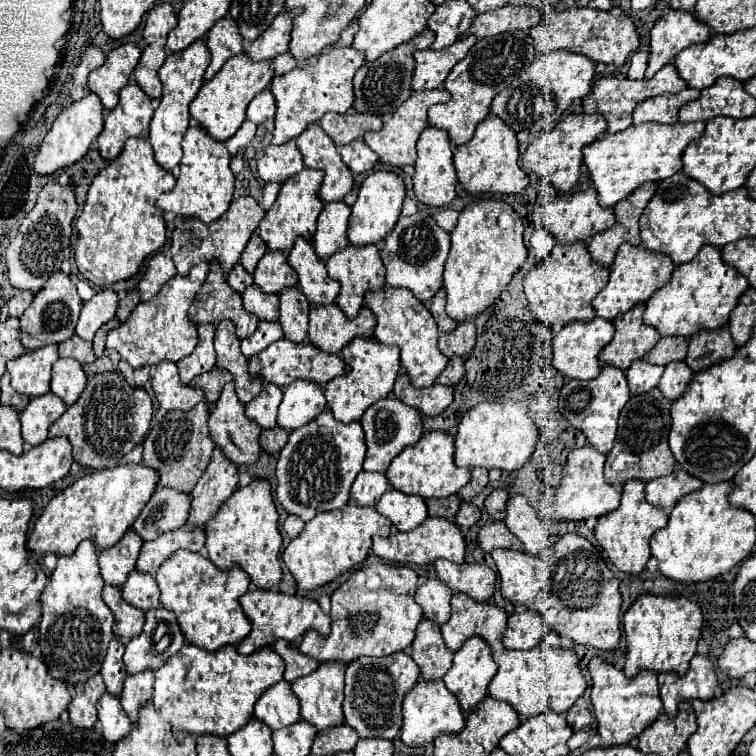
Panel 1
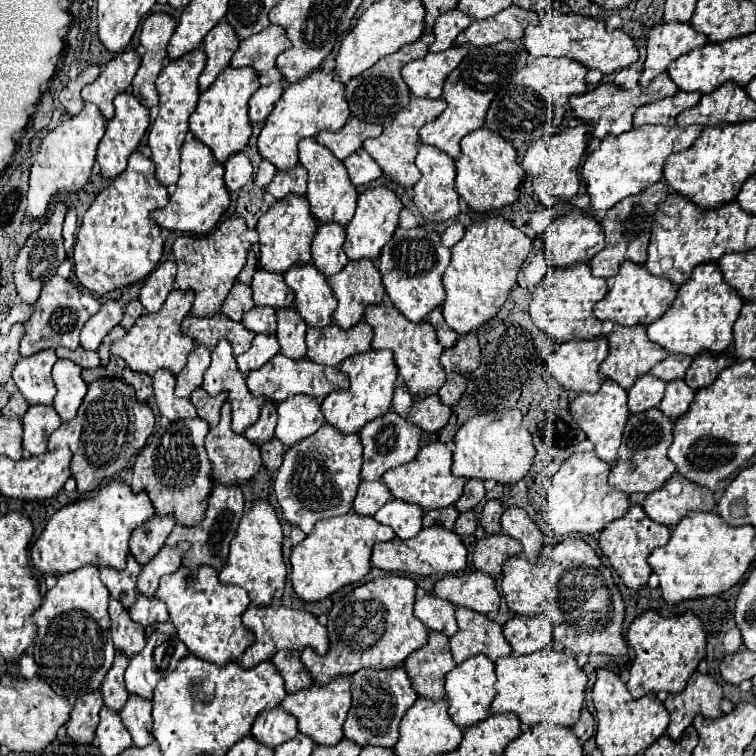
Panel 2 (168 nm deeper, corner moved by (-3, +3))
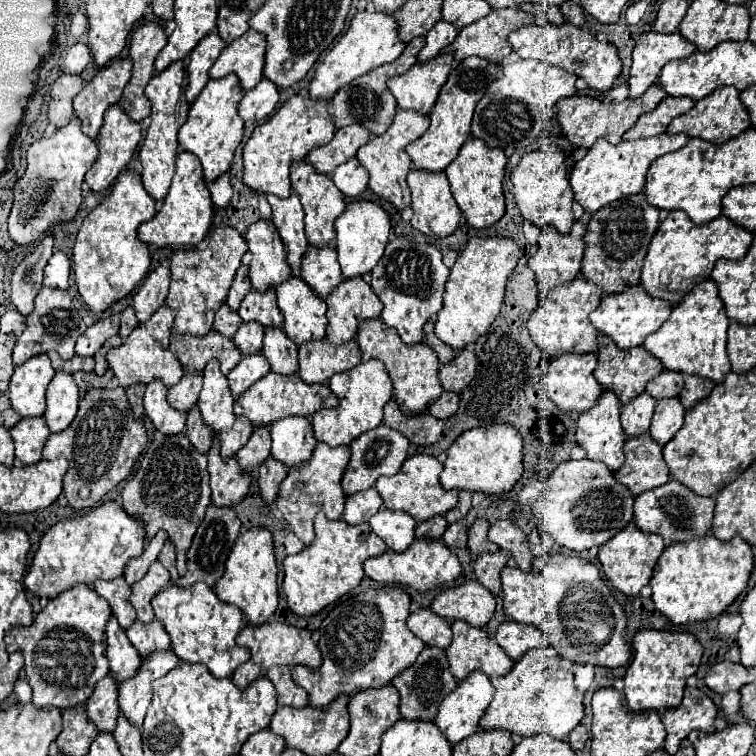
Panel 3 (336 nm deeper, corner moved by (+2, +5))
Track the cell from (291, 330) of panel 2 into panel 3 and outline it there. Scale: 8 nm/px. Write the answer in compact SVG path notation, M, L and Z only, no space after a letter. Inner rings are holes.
M268 327L264 333L262 355L270 363L270 369L280 375L294 375L298 371L298 349L282 329Z

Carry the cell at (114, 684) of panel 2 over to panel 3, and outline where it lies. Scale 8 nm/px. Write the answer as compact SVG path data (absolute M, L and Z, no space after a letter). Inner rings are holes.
M108 675L96 683L94 695L86 701L84 709L86 709L86 715L90 717L90 723L94 723L100 733L114 731L116 719L120 715L120 711L118 711L118 687Z

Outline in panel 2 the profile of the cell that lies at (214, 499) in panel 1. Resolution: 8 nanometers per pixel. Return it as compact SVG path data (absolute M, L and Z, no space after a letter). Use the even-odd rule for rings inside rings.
M213 481L213 489L209 495L209 505L207 505L203 521L199 525L193 525L193 527L185 527L185 525L177 523L167 539L167 545L175 545L179 541L189 541L191 549L185 553L183 565L187 565L191 569L197 569L199 565L211 565L213 569L221 569L227 561L229 543L235 537L241 515L243 515L241 487L239 485L219 485L217 481Z

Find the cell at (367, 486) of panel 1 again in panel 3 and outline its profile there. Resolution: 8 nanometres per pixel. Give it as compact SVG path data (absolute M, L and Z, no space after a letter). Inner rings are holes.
M372 487L370 491L360 491L358 495L346 497L342 519L350 525L360 525L360 523L366 523L372 515L376 515L380 507L382 507L382 497Z

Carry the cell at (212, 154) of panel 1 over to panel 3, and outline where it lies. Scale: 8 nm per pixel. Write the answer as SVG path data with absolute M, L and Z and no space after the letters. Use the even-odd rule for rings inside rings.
M182 151L176 157L176 175L160 207L160 213L156 213L154 219L138 227L138 239L146 245L156 245L156 247L194 247L206 237L212 225L212 215L214 215L214 207L206 181L202 177L200 161L192 153Z

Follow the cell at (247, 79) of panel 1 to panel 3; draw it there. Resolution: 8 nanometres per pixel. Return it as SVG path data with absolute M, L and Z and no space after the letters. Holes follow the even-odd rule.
M236 75L208 81L208 85L198 95L198 99L190 105L188 119L180 129L178 143L184 151L194 153L200 159L206 183L218 179L222 173L230 169L234 151L244 137L244 121L236 113L240 99L242 99L242 91Z

